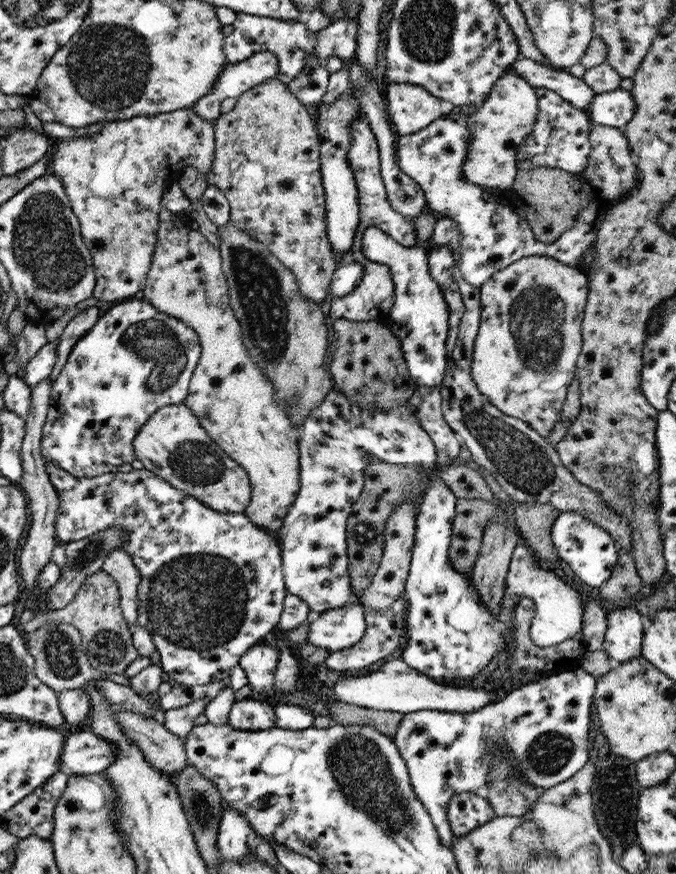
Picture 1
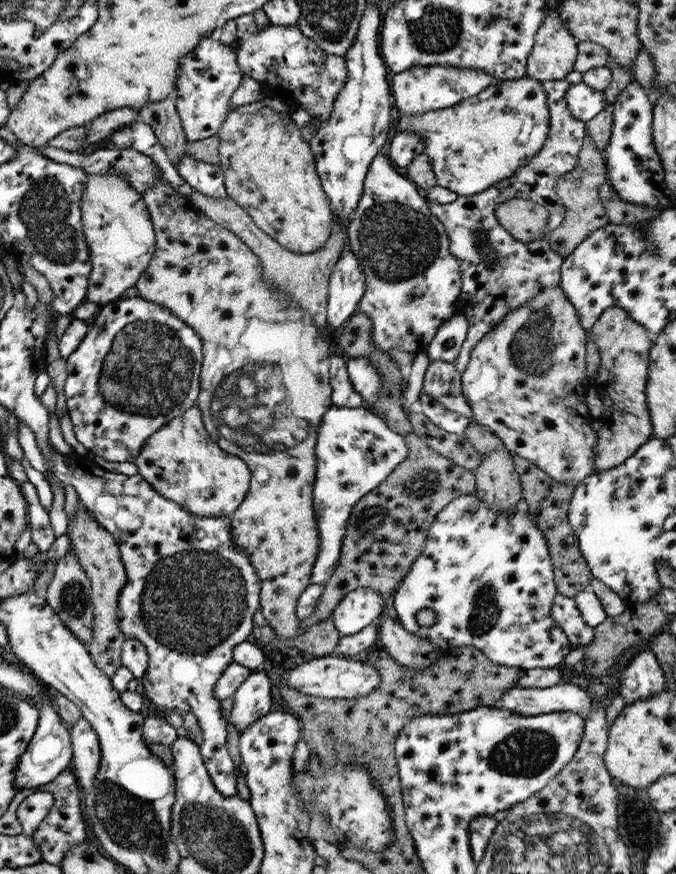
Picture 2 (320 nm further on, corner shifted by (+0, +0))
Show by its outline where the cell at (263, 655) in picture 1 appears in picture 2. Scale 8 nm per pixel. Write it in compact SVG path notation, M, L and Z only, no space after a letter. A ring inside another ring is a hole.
M260 668L252 671L234 692L234 704L229 719L239 733L270 712L272 708L270 686L272 686L270 678Z

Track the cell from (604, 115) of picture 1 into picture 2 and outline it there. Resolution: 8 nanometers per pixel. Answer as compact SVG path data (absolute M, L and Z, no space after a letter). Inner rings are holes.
M582 81L578 84L570 84L564 98L574 118L584 123L608 108L603 91L594 90Z

